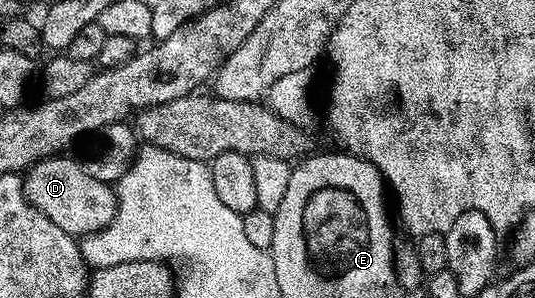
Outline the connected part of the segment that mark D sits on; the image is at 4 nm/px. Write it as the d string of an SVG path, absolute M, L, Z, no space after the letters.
M71 155L48 157L32 165L25 174L23 192L45 219L53 219L61 231L76 239L101 231L115 217L114 188L101 179L93 179L93 175L86 173L82 164L76 158L74 161Z

